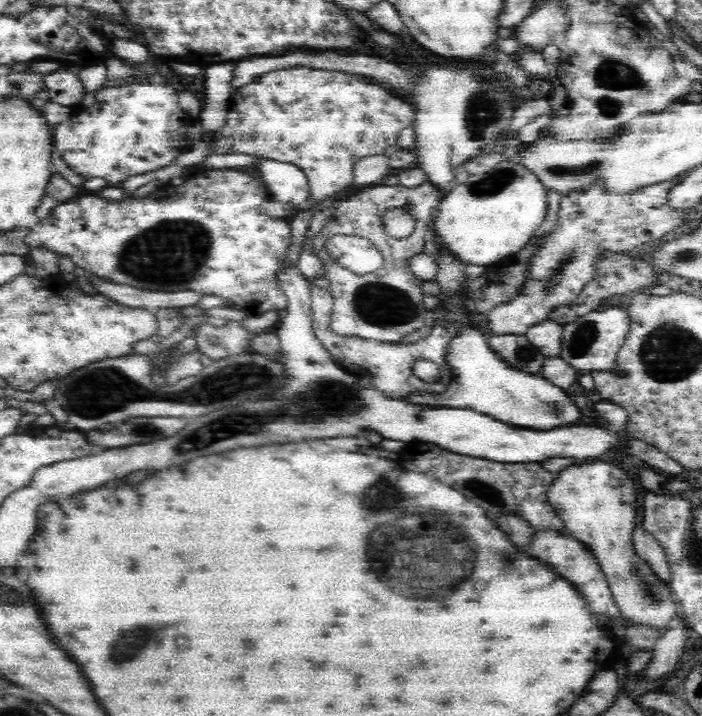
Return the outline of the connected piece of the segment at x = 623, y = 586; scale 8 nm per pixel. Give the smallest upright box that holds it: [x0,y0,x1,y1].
[547,461,683,630]

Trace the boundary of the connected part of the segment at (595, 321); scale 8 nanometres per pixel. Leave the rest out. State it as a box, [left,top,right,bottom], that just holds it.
[560,306,630,375]

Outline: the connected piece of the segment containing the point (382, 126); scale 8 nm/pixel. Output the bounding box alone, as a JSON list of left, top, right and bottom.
[119,67,416,209]

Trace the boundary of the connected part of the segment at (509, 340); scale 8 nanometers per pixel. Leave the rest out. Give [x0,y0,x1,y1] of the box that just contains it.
[488,335,546,373]

